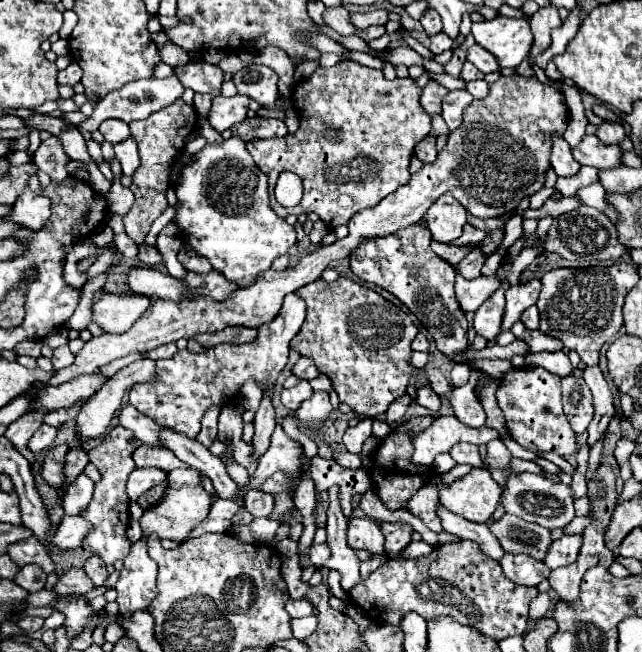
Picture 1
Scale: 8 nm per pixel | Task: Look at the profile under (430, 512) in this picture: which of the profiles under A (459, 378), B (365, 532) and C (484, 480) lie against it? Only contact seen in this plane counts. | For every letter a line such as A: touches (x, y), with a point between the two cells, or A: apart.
A: apart
B: apart
C: touches (438, 491)

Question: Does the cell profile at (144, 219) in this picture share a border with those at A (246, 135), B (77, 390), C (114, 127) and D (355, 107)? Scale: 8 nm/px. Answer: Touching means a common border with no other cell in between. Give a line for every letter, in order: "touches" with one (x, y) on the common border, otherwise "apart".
A: apart
B: apart
C: touches (129, 130)
D: apart

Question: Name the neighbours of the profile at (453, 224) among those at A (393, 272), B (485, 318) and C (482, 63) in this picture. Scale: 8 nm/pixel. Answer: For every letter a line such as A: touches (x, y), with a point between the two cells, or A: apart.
A: touches (430, 233)
B: apart
C: apart

